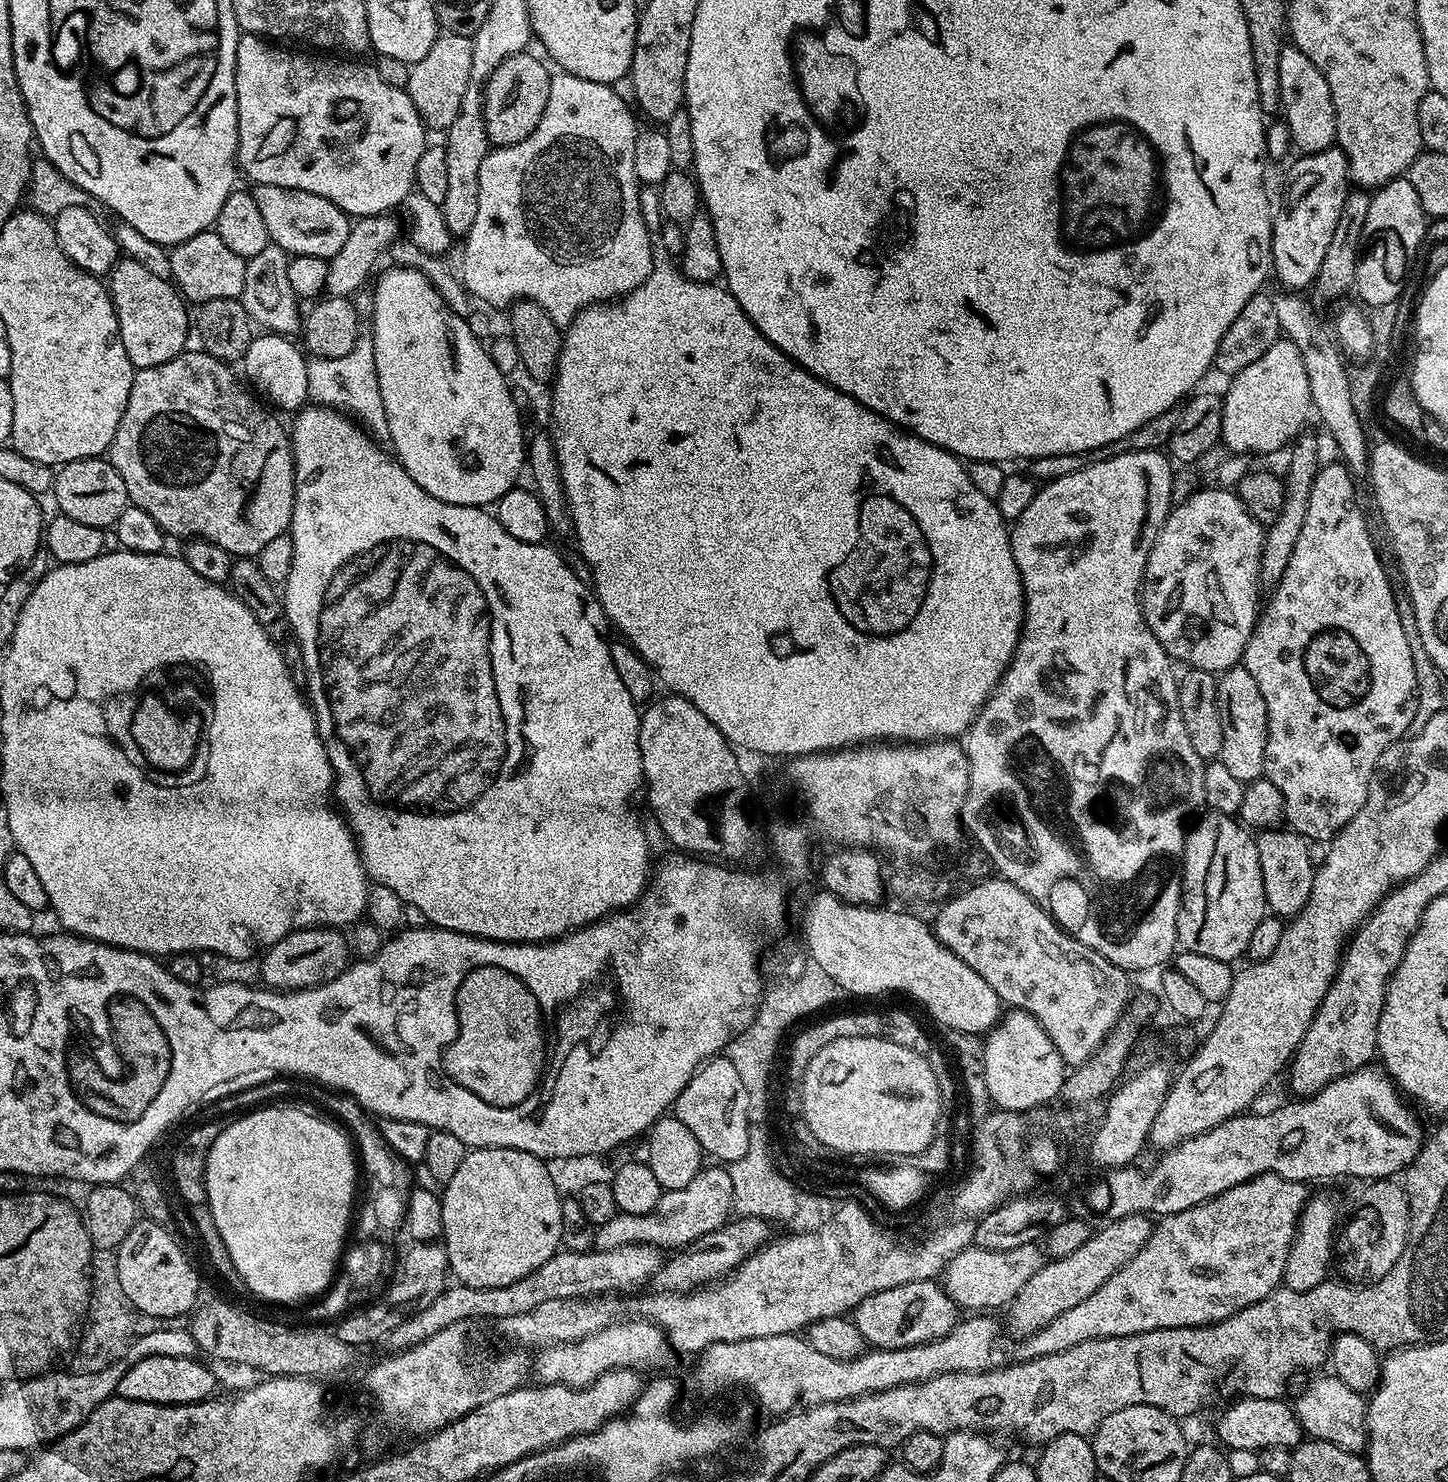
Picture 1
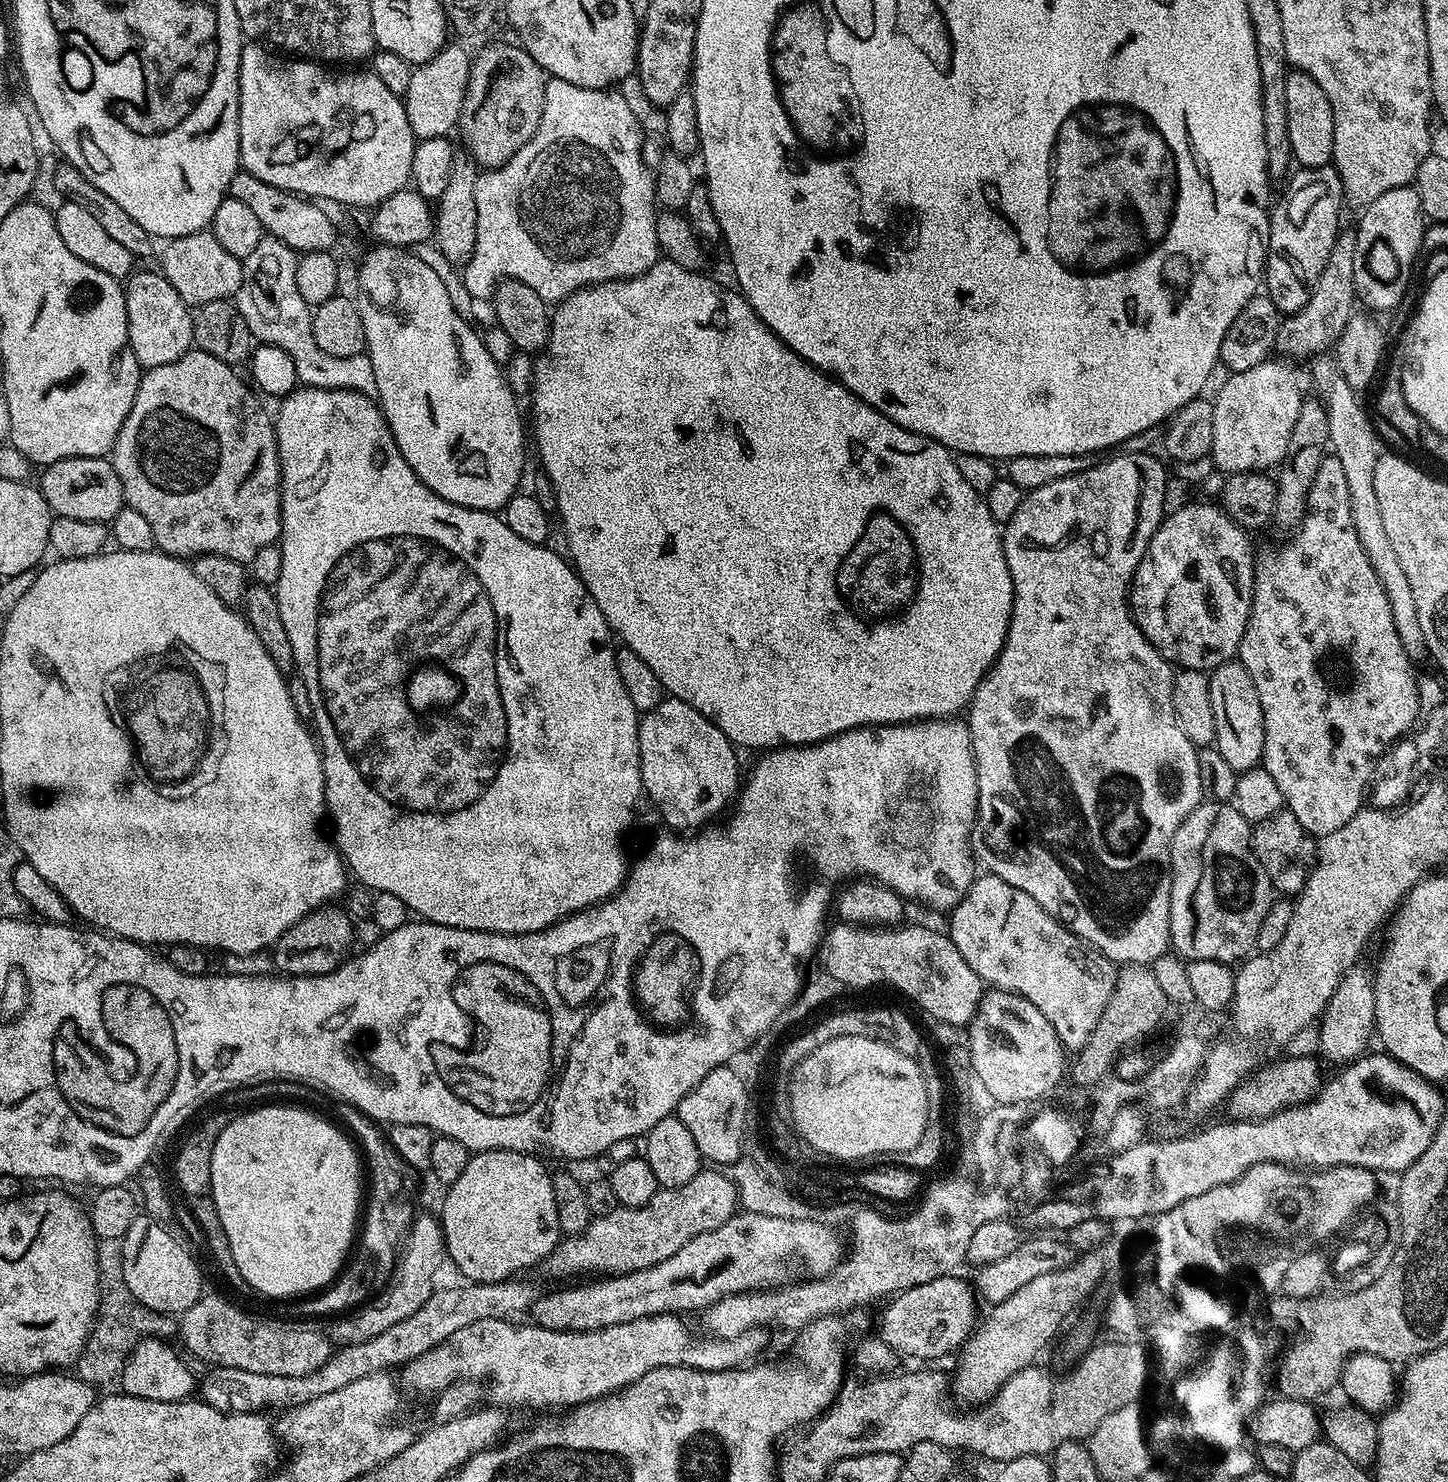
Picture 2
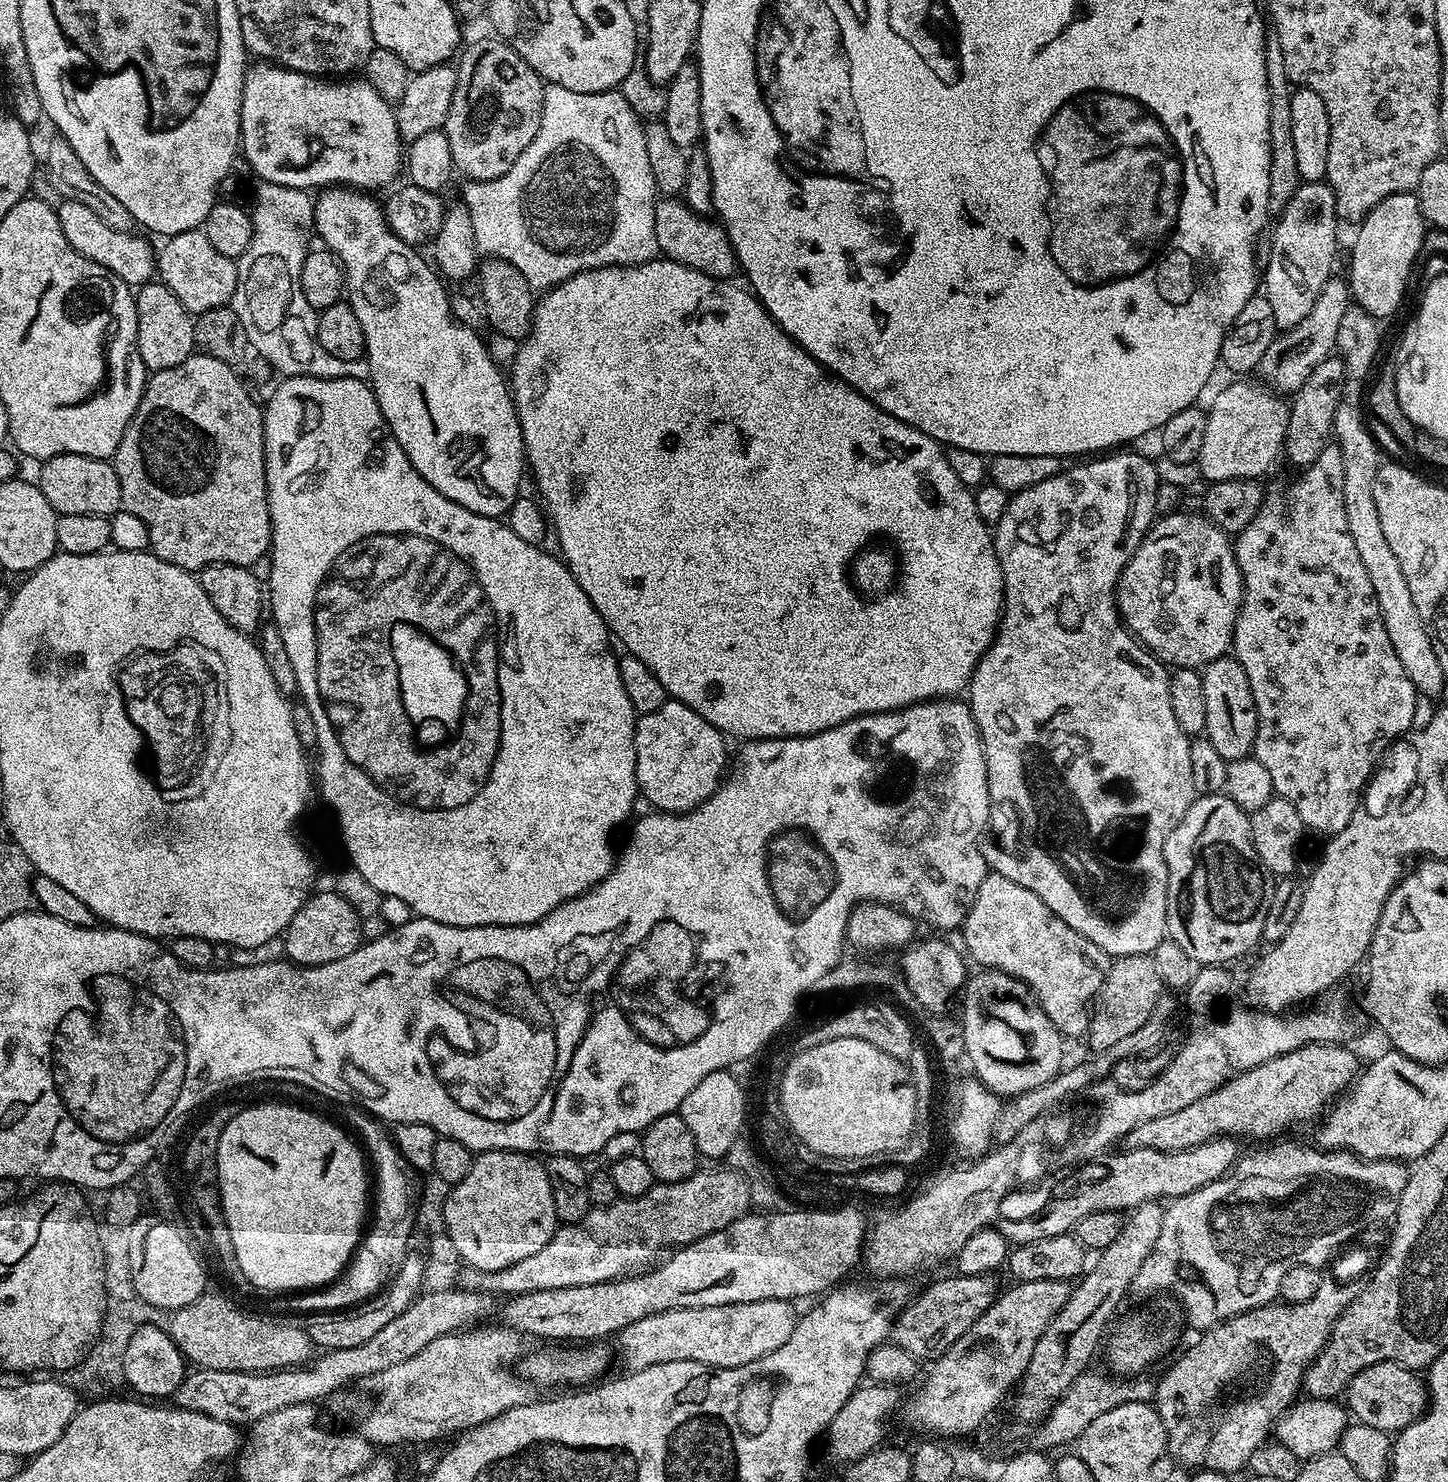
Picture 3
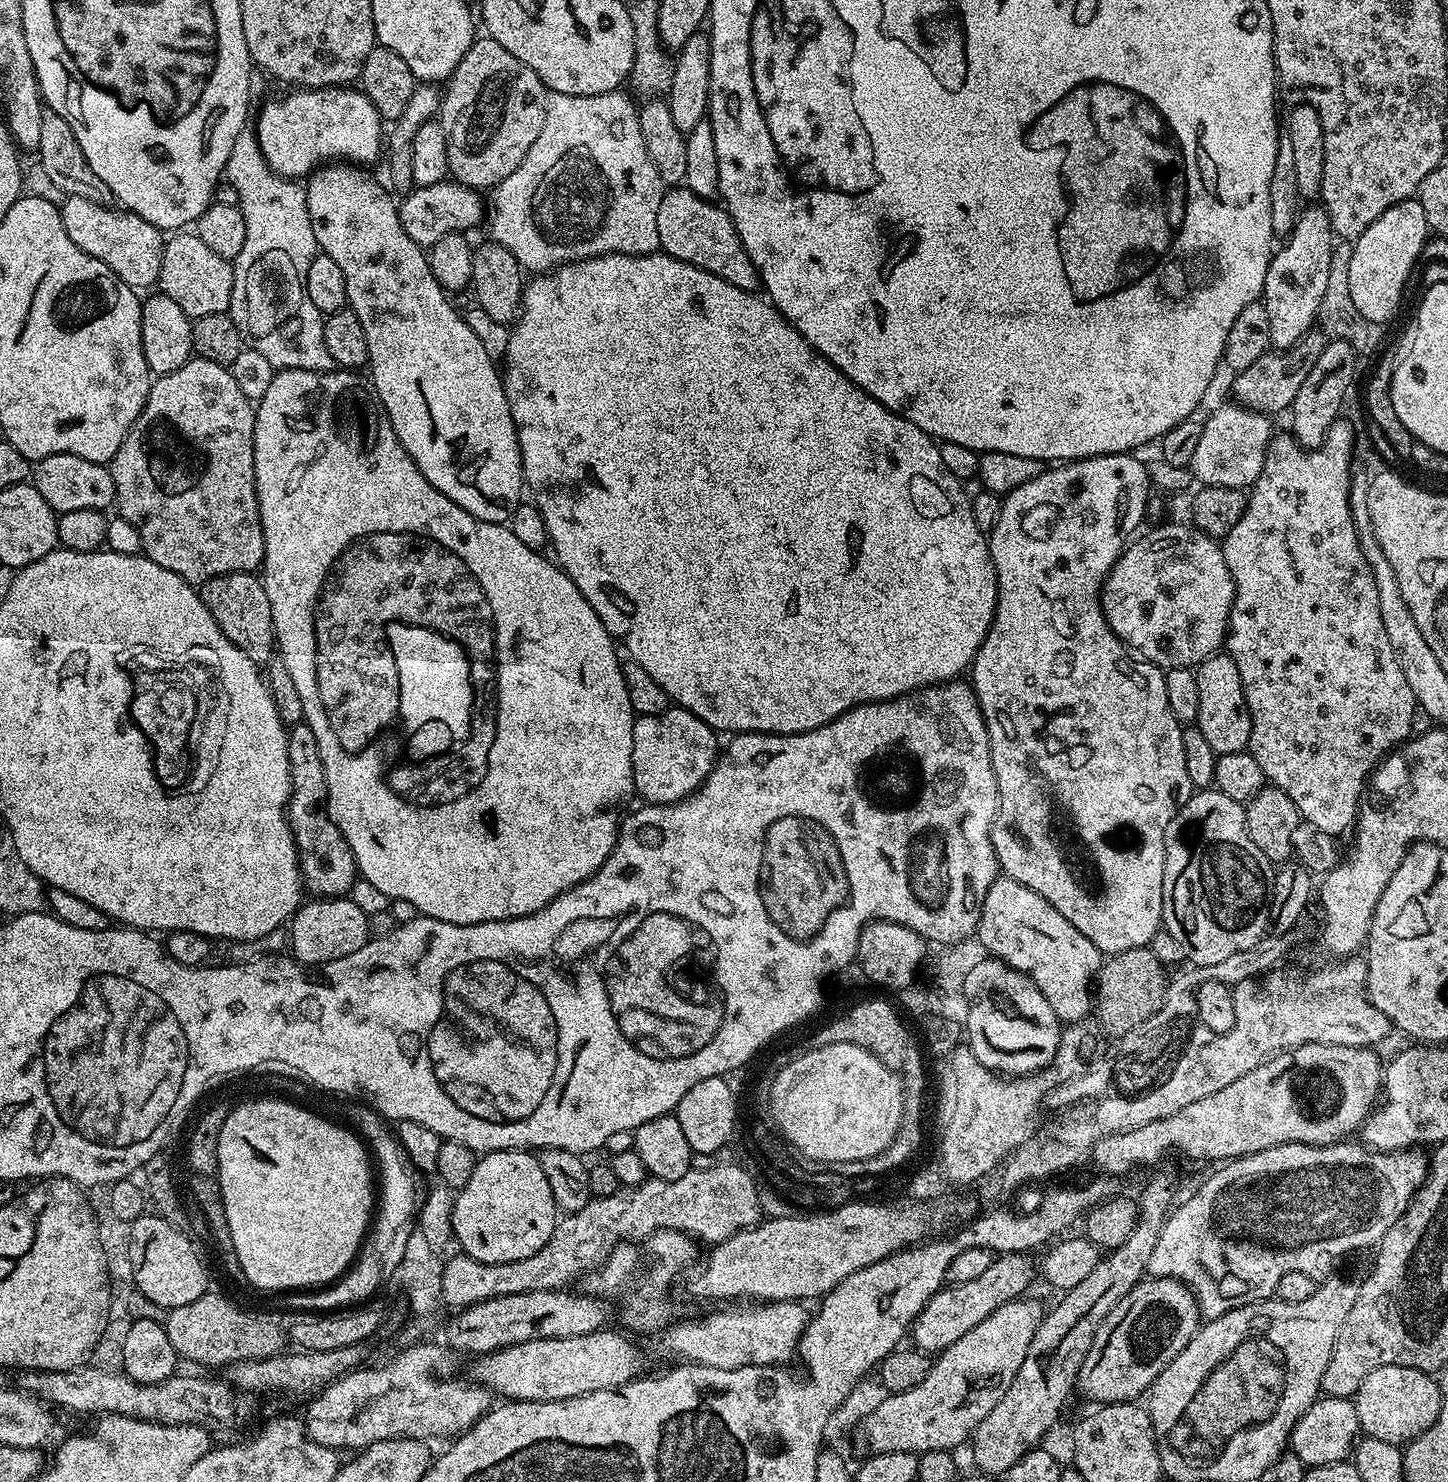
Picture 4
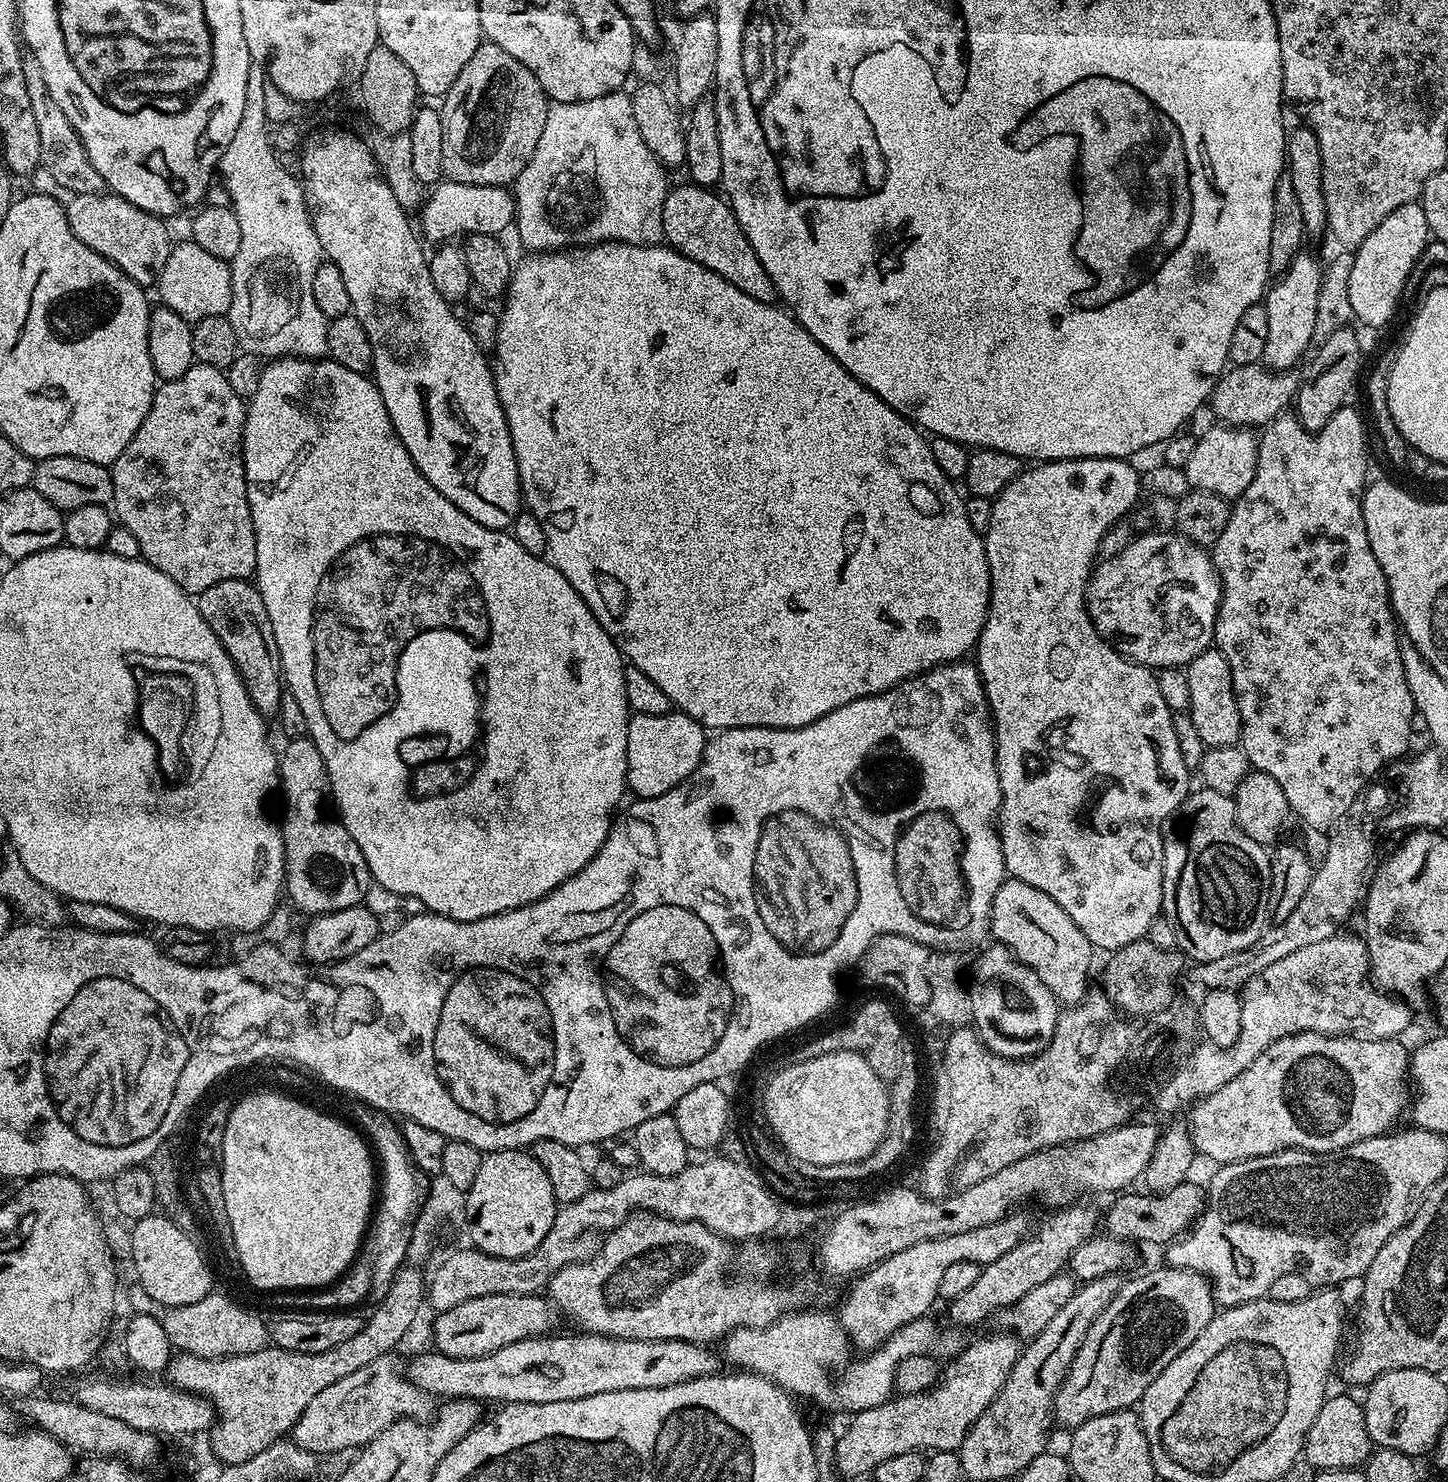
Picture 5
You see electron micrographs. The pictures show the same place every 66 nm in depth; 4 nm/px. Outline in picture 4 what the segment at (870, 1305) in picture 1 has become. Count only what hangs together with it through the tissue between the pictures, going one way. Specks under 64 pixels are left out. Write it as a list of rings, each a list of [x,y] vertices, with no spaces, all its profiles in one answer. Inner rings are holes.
[[[1023,1252],[1000,1254],[979,1278],[941,1288],[930,1298],[930,1302],[926,1302],[925,1308],[912,1323],[911,1343],[925,1354],[945,1352],[950,1345],[958,1342],[958,1338],[962,1338],[962,1334],[974,1330],[982,1318],[990,1318],[998,1306],[1006,1306],[1006,1302],[1021,1299],[1032,1284],[1032,1272],[1034,1276],[1034,1260],[1032,1264],[1031,1258],[1031,1255]]]

